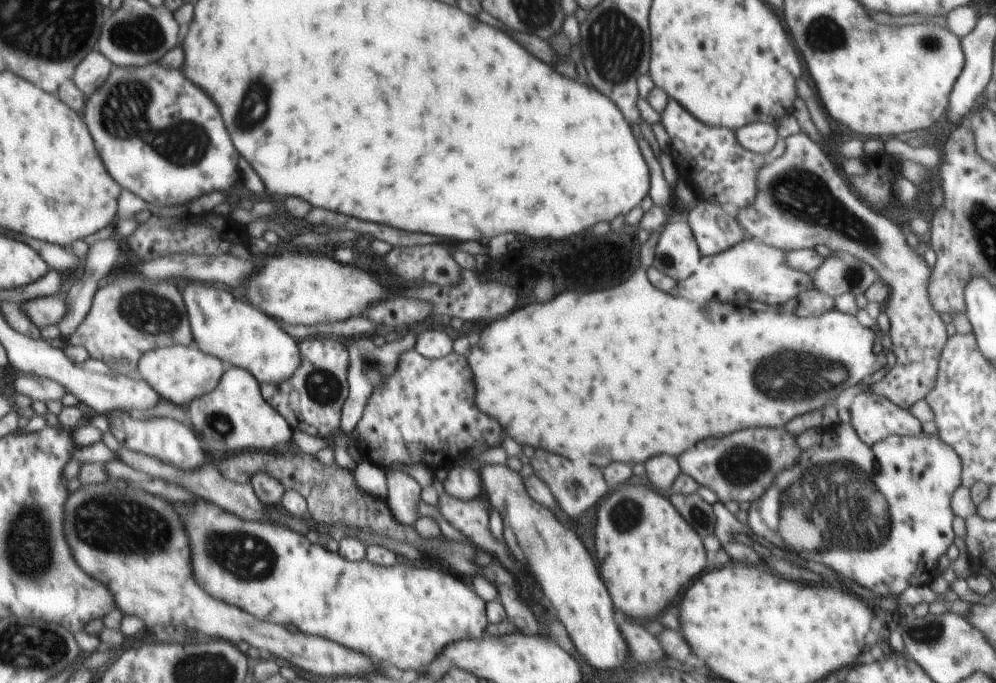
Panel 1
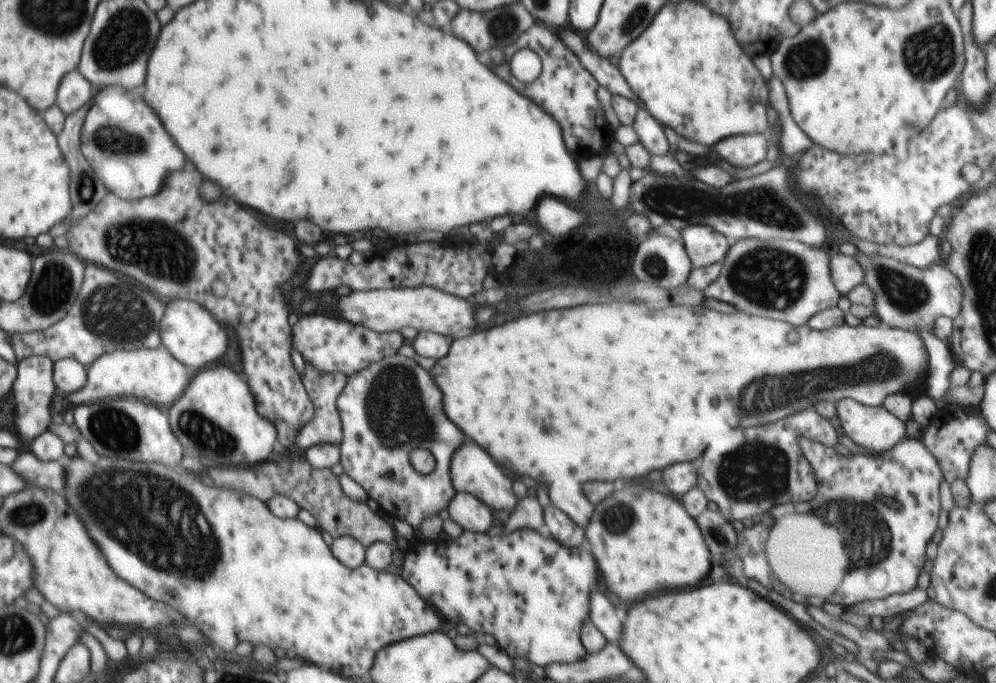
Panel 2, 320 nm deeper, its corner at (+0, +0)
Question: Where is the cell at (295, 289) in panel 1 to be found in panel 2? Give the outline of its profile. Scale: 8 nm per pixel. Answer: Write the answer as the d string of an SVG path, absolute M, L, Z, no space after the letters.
M404 286L370 291L351 291L348 296L326 297L326 300L334 300L338 304L338 308L334 308L333 313L338 313L348 322L368 327L379 333L400 331L401 328L410 326L418 332L430 331L453 338L453 336L466 336L466 330L479 325L474 319L476 307L472 299L463 299L436 287Z

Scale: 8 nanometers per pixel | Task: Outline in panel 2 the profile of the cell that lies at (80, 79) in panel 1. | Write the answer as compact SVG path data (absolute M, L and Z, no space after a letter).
M72 71L66 73L60 81L55 104L61 108L64 116L74 111L84 111L84 108L93 98L93 86L82 73Z

